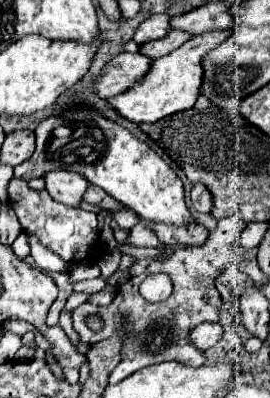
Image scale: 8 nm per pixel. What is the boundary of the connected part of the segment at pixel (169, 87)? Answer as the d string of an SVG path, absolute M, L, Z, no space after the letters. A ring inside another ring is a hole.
M224 29L224 31L206 31L202 35L192 37L182 47L178 47L178 51L172 51L170 55L156 59L152 63L152 69L148 71L148 75L140 83L136 83L130 91L126 91L124 95L112 97L110 105L114 109L118 109L118 113L122 117L126 117L128 121L134 121L138 125L140 123L154 123L158 119L172 115L172 113L186 111L186 109L194 107L196 99L202 93L202 77L204 77L202 57L210 49L214 49L218 43L226 41L230 37L230 33L232 33L232 29Z

